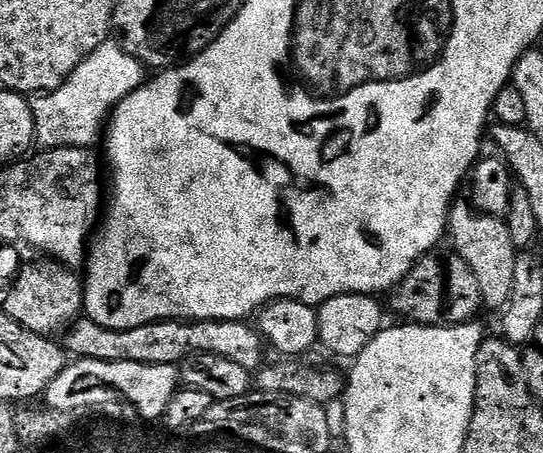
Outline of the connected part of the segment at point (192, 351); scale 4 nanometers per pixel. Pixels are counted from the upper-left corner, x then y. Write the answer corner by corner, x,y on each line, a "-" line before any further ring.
80,318
66,332
65,347
75,359
97,361
137,361
137,365
179,365
192,355
216,354
228,361
235,361
247,372
258,372
264,366
265,340
247,321
203,321
192,323
166,319
160,323
141,325
128,331
110,331
93,320

